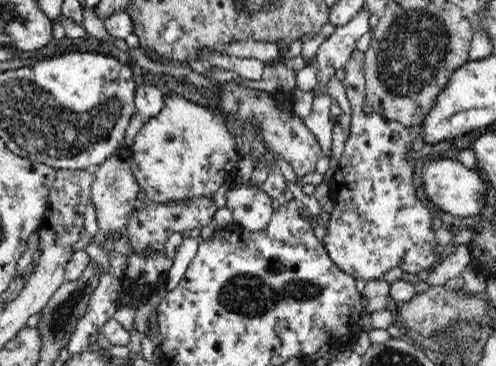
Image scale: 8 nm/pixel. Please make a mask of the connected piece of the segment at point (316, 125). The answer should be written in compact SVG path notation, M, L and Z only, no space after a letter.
M328 93L319 94L314 97L310 115L302 118L304 126L316 136L322 157L332 158L332 125L330 122L330 107L332 98Z

